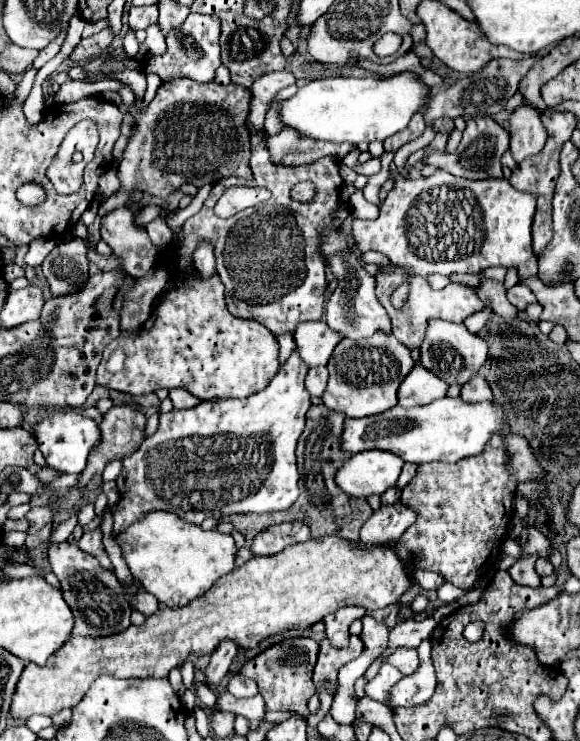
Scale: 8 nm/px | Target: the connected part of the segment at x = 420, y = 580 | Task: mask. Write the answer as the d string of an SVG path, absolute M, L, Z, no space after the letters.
M416 569L412 571L412 577L416 581L416 585L424 587L424 589L438 589L440 585L446 583L446 579L440 575L440 573L426 573L422 569Z

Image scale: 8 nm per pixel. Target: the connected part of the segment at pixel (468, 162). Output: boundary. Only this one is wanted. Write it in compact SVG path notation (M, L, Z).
M474 117L466 123L466 129L462 133L462 141L458 149L452 155L442 155L442 153L432 153L426 157L426 163L438 165L440 169L456 175L456 177L466 177L466 179L500 179L502 177L502 165L500 157L508 149L510 137L508 131L502 129L492 117Z

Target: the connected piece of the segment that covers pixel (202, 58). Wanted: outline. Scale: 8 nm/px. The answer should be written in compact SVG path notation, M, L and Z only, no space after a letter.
M190 13L182 27L174 29L170 37L166 37L168 51L160 57L152 57L144 63L144 73L158 73L164 83L176 79L176 77L190 77L194 81L206 83L214 79L214 71L220 65L220 21L218 17Z

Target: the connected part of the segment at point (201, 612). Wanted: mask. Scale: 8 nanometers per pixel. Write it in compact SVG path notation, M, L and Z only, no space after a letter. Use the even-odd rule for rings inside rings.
M318 537L308 539L304 543L294 543L282 553L276 553L274 557L254 557L242 567L236 567L230 575L222 577L200 599L194 599L190 605L182 609L170 609L162 607L152 617L144 621L144 625L136 627L130 625L118 635L110 637L70 637L66 645L50 657L50 665L38 667L38 665L26 665L22 671L22 677L18 679L18 689L14 691L12 705L10 705L10 717L16 721L24 721L26 717L40 713L40 715L54 715L62 711L64 707L74 707L80 703L80 699L86 695L90 685L100 675L112 675L120 679L128 677L168 677L172 667L178 667L184 663L184 659L190 653L196 655L210 655L220 641L232 639L240 649L252 649L268 635L276 635L288 629L308 629L312 623L322 621L326 615L334 613L336 609L344 605L358 605L366 611L384 609L392 603L398 603L400 597L414 585L410 581L410 571L414 567L408 565L408 561L402 561L398 557L396 545L390 545L390 549L374 547L362 549L358 541L342 541L340 537Z

